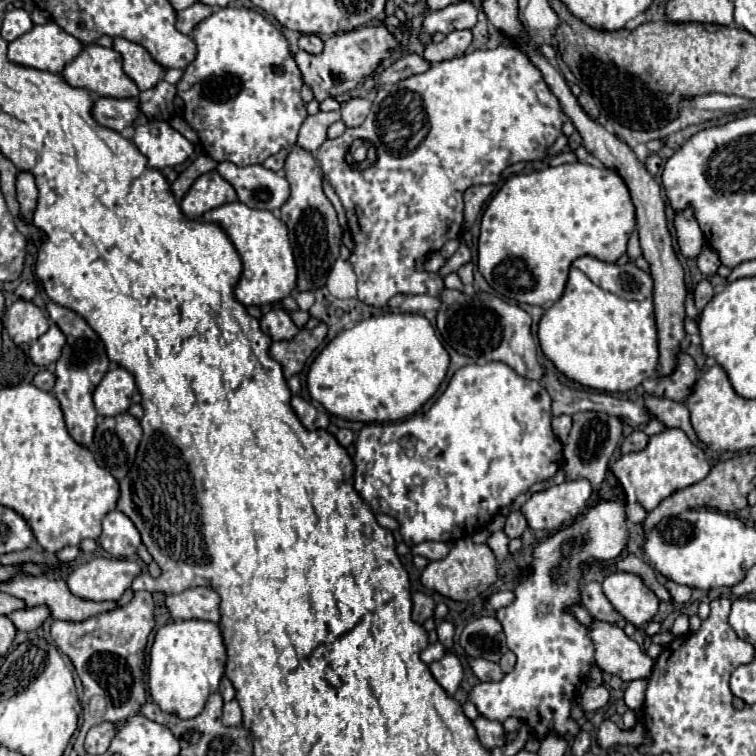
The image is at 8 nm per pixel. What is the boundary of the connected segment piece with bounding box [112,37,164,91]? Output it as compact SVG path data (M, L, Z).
M114 37L112 49L122 55L124 63L124 73L138 85L140 91L152 89L164 75L164 69L148 55L148 51L122 37Z

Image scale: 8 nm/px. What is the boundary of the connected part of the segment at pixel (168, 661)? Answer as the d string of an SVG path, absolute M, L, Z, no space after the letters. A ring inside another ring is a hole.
M198 619L174 621L156 631L150 651L148 689L152 701L164 713L176 713L180 719L196 717L204 709L208 695L218 691L218 683L224 675L226 647L220 627L212 621Z

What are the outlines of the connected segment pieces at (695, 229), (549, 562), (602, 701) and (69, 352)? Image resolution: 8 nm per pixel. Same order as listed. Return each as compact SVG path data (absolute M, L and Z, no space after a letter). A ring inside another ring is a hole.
M686 207L684 211L674 213L674 227L676 227L680 253L684 257L696 257L704 245L704 235L696 223L692 207Z
M616 491L614 499L596 503L570 527L536 545L532 571L514 589L514 603L496 611L508 647L518 657L516 667L502 681L478 683L470 693L470 701L486 719L504 723L506 717L518 717L532 725L538 739L544 739L550 729L556 729L566 739L580 731L576 721L570 719L570 703L594 663L594 645L586 627L566 611L566 605L578 603L584 561L612 561L624 553L628 519L622 499L624 495Z
M604 685L600 687L588 687L582 695L582 707L584 711L596 711L608 703L608 689Z
M48 303L48 315L66 335L66 345L62 347L62 355L56 361L56 383L54 383L52 393L56 395L56 399L62 405L62 413L64 413L64 421L66 421L66 429L68 429L70 437L76 443L80 443L82 447L90 447L92 435L96 429L96 417L98 417L94 403L92 403L92 393L94 393L96 385L102 381L104 373L108 371L110 361L106 357L100 337L72 309L66 309L56 303Z

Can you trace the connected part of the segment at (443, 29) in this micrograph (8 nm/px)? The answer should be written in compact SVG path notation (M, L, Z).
M468 1L452 3L440 11L424 15L422 31L420 31L418 39L426 45L434 33L448 35L456 29L472 29L478 21L476 17L478 17L478 9L472 3L468 3Z

